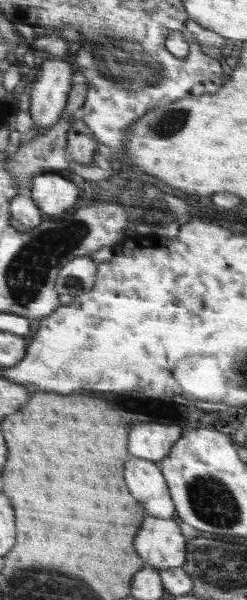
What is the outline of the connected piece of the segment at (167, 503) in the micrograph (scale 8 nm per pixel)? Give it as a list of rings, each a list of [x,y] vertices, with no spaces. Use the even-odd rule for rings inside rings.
[[[132,457],[130,463],[126,463],[126,483],[130,483],[134,497],[146,503],[146,511],[150,511],[150,515],[162,519],[176,516],[177,507],[173,503],[172,493],[157,463]]]

